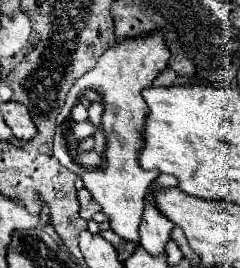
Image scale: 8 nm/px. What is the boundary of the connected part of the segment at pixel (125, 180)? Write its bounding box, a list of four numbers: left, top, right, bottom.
[53,29,169,243]

